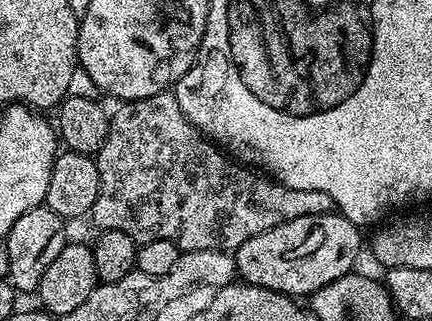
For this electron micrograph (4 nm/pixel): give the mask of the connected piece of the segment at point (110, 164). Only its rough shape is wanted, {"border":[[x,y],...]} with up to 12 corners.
{"border":[[173,92],[96,155],[99,230],[182,253],[335,212],[231,159]]}

